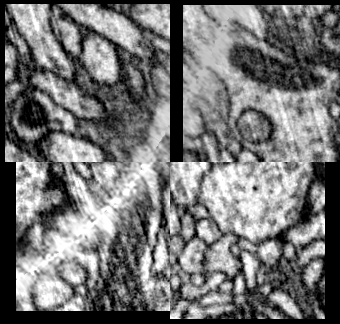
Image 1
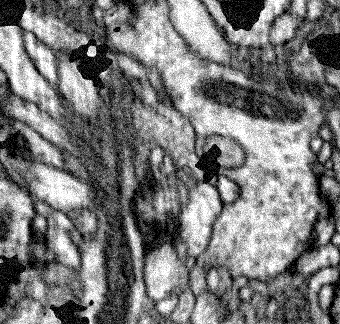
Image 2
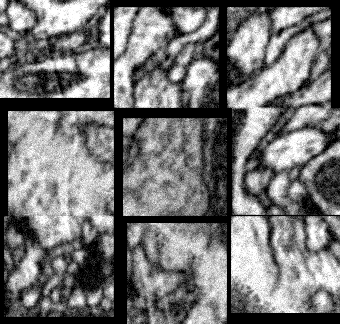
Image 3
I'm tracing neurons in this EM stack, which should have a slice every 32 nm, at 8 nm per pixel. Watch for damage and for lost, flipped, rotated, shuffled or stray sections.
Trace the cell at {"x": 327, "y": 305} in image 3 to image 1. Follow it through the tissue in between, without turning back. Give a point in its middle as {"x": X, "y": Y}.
{"x": 74, "y": 274}

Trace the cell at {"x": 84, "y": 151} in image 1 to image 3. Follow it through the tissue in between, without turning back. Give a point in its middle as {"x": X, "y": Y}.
{"x": 294, "y": 149}

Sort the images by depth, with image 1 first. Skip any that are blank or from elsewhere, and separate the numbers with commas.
1, 2, 3

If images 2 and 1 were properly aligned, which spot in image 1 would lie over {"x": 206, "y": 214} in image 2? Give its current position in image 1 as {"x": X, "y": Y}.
{"x": 195, "y": 171}

